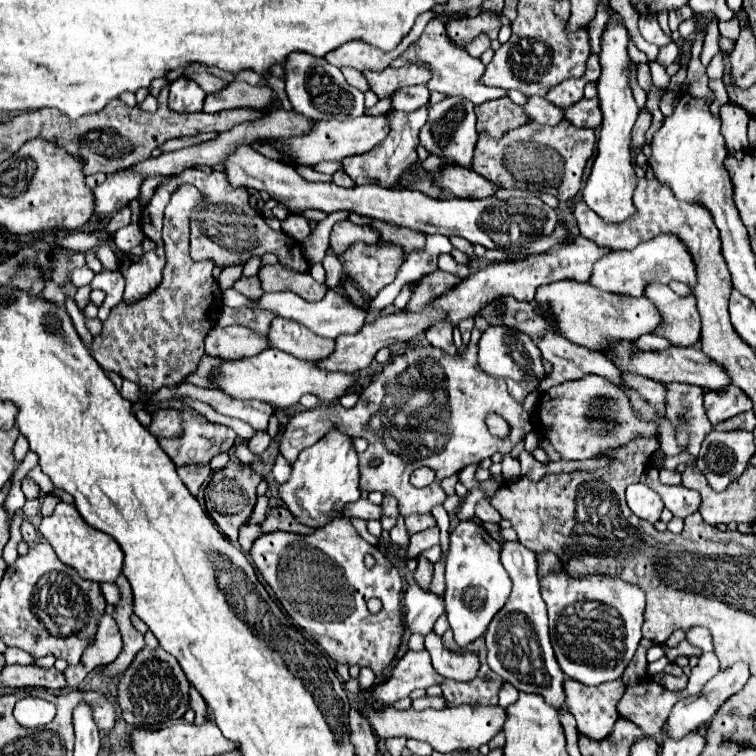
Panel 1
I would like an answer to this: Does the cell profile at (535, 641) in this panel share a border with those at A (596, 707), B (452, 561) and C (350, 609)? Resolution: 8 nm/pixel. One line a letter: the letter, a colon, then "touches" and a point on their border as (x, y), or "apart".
A: touches (564, 692)
B: touches (509, 592)
C: apart

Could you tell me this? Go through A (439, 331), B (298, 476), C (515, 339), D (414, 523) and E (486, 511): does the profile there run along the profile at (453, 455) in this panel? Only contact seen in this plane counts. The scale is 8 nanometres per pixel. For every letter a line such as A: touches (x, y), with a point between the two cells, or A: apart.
A: touches (434, 346)
B: touches (321, 438)
C: touches (480, 367)
D: touches (417, 514)
E: apart

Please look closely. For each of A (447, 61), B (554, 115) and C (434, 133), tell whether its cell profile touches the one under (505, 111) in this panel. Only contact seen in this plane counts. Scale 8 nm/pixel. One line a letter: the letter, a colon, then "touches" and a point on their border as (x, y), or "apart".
A: touches (490, 99)
B: touches (525, 113)
C: touches (476, 119)

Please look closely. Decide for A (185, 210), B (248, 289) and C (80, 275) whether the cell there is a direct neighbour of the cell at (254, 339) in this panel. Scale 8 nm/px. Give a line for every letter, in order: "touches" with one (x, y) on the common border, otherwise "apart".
A: touches (205, 336)
B: apart
C: apart

